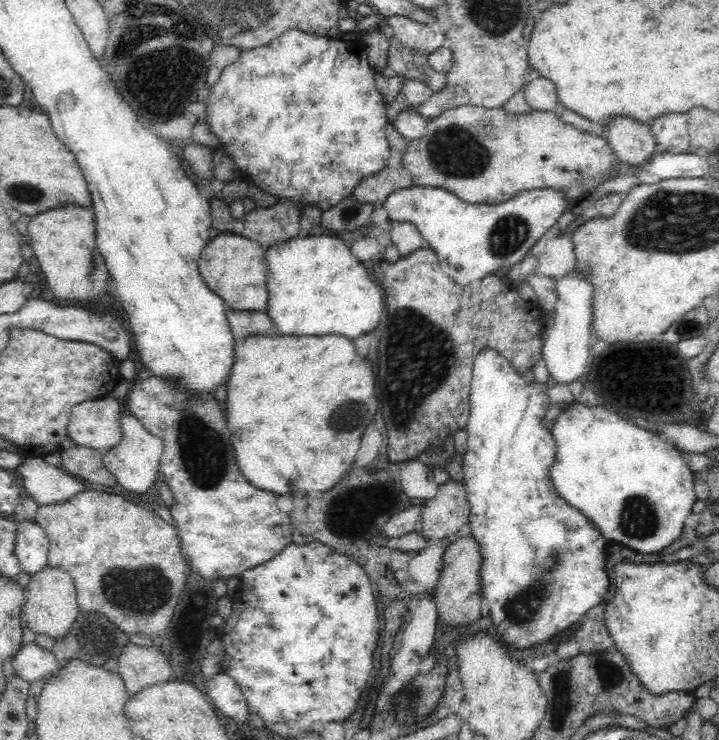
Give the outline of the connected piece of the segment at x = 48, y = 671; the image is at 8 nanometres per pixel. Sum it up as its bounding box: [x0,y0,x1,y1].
[12,643,60,683]

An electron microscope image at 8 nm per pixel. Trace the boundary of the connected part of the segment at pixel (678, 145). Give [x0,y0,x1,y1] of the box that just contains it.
[651,112,690,154]

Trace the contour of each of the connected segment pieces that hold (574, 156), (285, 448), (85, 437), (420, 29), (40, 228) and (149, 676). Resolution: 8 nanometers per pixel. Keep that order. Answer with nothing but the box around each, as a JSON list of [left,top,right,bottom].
[[402,105,619,204],[226,334,378,496],[67,396,123,452],[384,16,446,56],[27,203,110,308],[117,644,170,697]]

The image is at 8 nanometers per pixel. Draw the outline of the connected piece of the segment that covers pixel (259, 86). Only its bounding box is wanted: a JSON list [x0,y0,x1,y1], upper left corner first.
[201,29,390,212]

